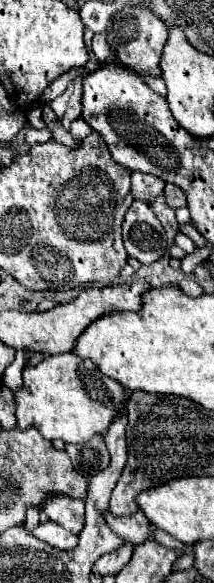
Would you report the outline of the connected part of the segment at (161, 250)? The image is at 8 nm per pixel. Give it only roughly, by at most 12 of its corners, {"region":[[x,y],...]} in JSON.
{"region":[[135,200],[123,222],[123,246],[141,264],[169,252],[165,228]]}

